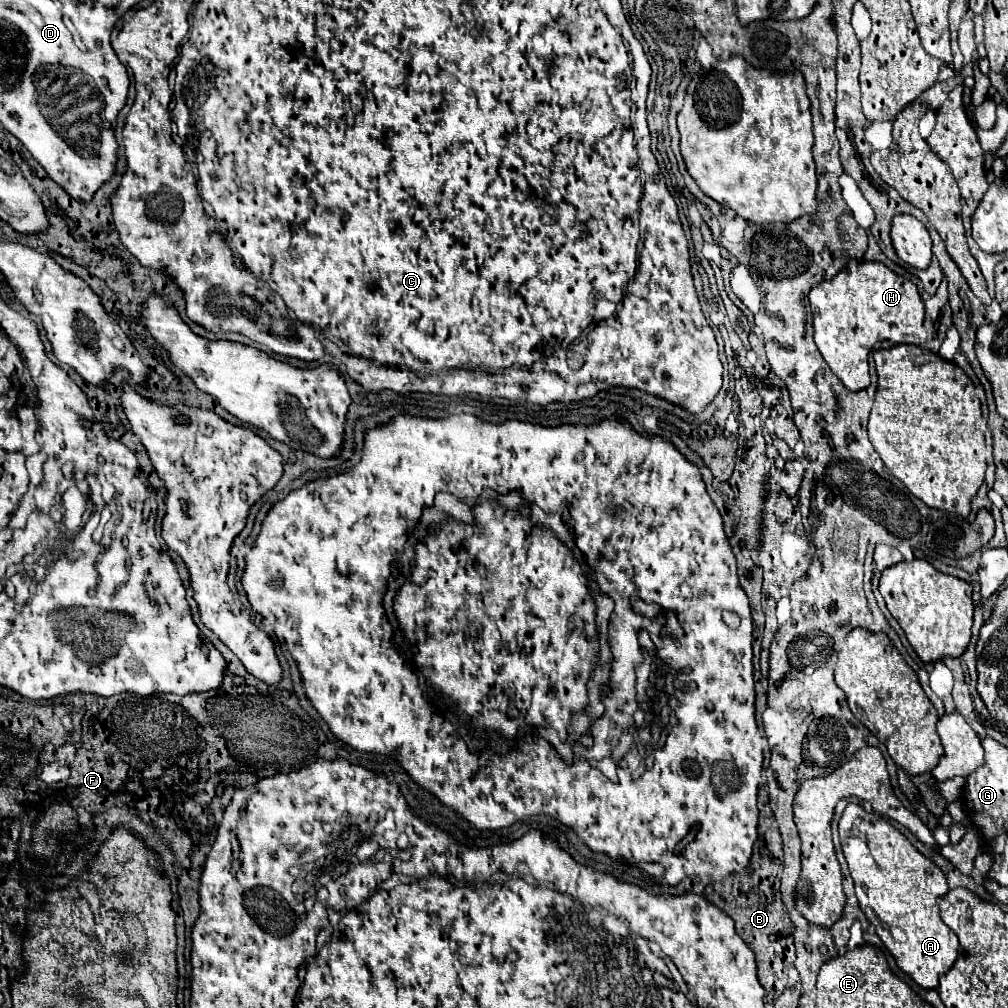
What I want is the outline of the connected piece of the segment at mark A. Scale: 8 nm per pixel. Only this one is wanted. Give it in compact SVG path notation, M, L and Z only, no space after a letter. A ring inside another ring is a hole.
M858 804L844 808L838 832L860 910L876 928L878 938L896 958L900 970L922 988L938 988L938 978L958 958L958 938L942 922L938 910L938 900L948 892L946 876L890 822L876 818Z

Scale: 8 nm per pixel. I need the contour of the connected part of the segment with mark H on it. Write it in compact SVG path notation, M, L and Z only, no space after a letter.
M848 262L844 270L840 270L832 280L820 282L820 286L814 286L808 294L812 318L814 318L814 342L824 356L830 370L842 380L842 384L852 390L864 390L870 384L868 374L868 352L870 348L880 340L890 340L892 328L896 326L902 336L914 334L922 322L924 322L924 304L918 294L918 288L914 282L894 274L890 268L886 268L880 262Z

